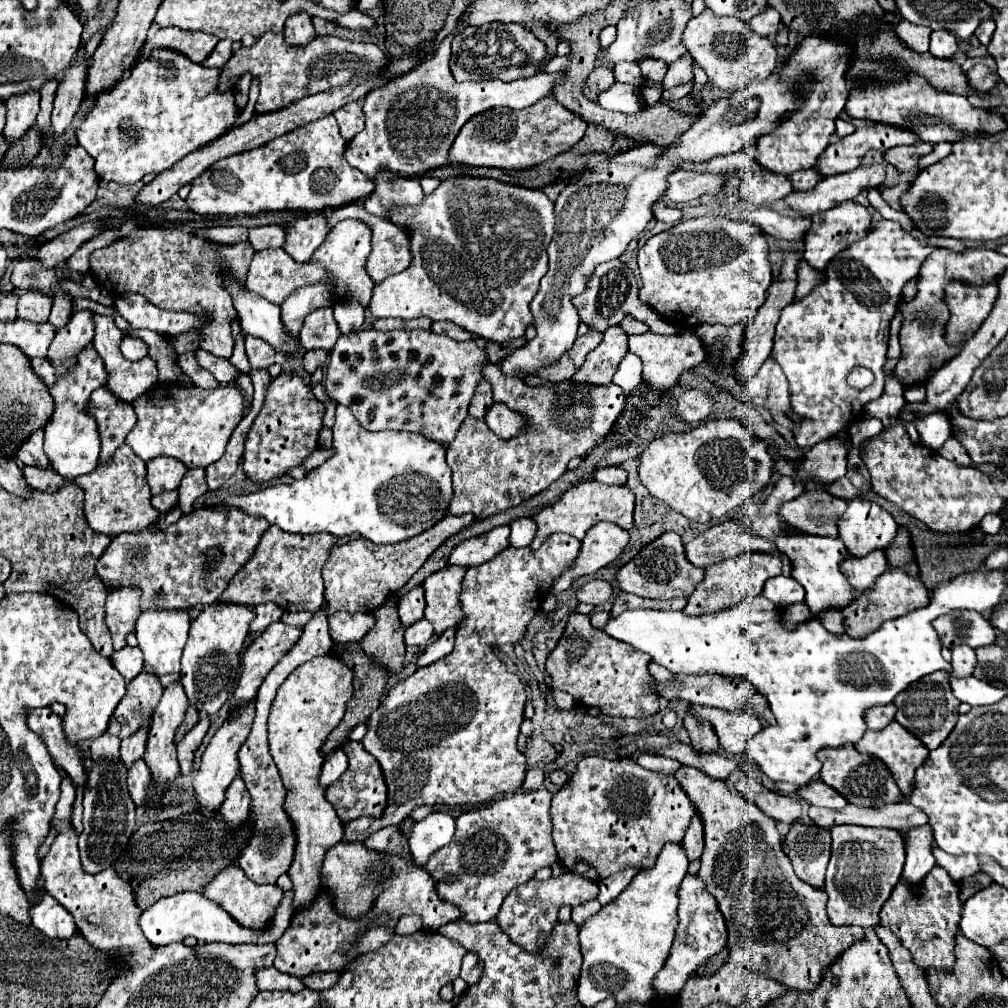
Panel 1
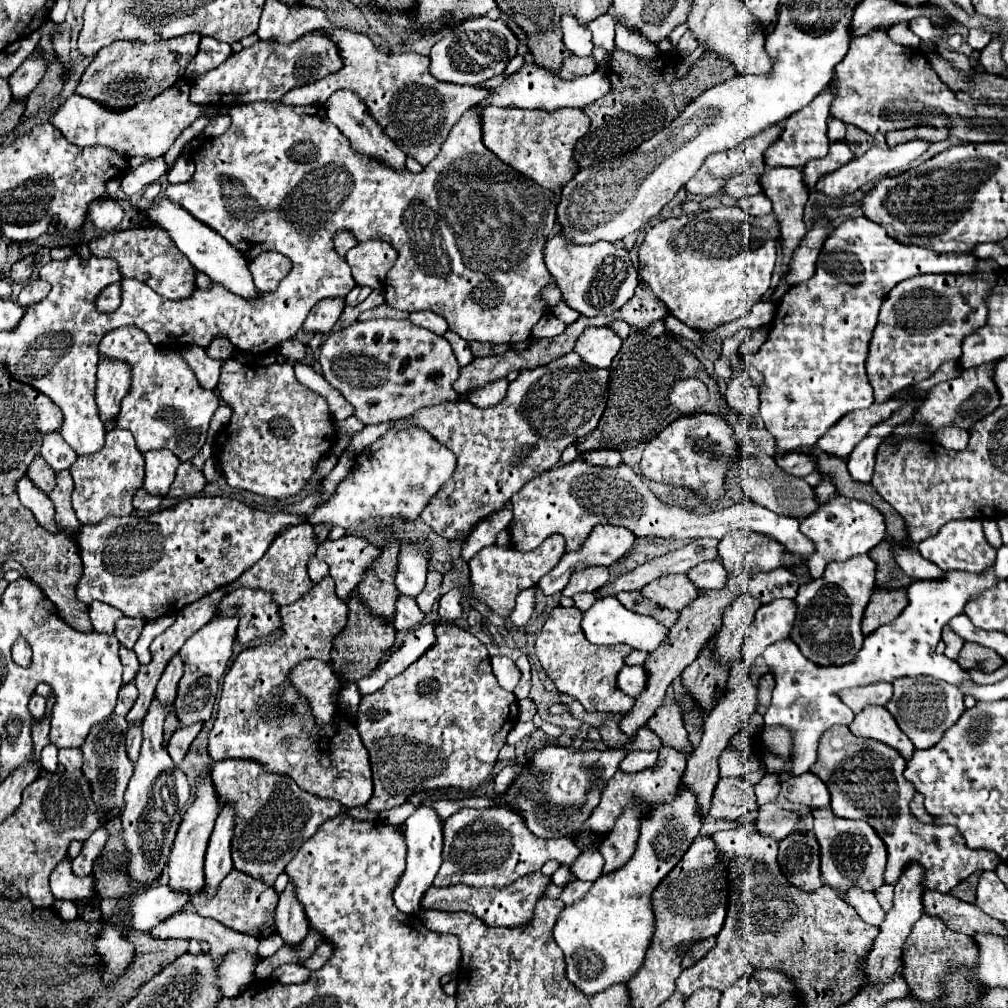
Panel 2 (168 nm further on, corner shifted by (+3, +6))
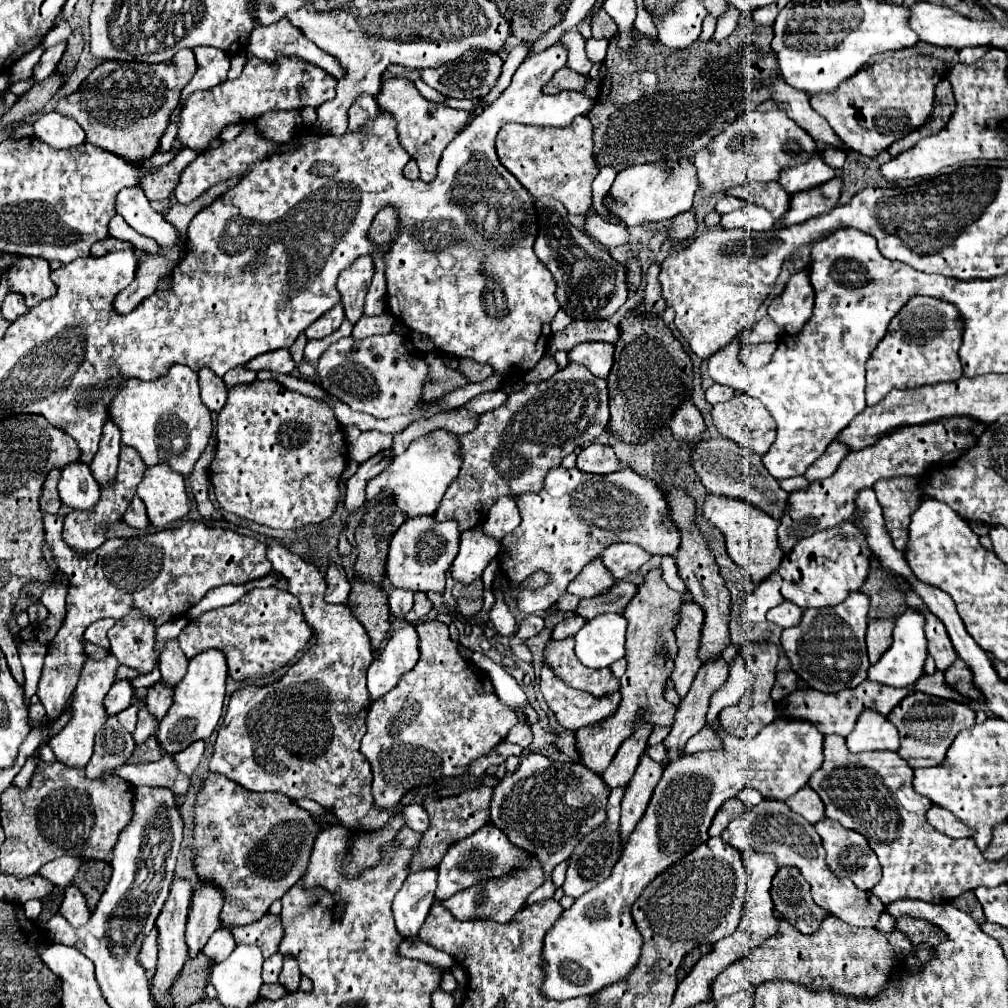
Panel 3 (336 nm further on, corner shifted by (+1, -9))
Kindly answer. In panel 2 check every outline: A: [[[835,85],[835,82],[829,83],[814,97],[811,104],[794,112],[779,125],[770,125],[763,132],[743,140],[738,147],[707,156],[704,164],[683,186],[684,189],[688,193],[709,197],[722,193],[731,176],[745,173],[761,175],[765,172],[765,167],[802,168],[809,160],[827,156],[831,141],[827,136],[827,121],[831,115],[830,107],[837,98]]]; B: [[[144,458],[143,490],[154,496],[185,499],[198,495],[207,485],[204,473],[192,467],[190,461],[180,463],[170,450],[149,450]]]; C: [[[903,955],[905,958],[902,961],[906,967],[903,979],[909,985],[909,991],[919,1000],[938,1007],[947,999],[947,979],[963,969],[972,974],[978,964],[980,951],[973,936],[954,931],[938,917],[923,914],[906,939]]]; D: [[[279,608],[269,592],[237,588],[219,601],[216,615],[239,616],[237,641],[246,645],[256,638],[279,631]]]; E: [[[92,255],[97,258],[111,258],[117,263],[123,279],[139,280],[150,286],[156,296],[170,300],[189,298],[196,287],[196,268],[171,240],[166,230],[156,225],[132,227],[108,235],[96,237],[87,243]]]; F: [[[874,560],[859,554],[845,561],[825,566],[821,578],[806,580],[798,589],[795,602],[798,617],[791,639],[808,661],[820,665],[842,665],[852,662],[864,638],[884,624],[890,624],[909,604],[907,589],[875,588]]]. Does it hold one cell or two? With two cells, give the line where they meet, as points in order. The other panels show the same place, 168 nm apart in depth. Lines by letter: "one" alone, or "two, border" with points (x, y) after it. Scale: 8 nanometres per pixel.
A: two, border (780, 124), (780, 135), (764, 151), (763, 160), (765, 166)
B: two, border (181, 463), (176, 468), (167, 495)
C: one
D: one
E: one
F: two, border (875, 588), (865, 605), (860, 621), (860, 628), (864, 637)

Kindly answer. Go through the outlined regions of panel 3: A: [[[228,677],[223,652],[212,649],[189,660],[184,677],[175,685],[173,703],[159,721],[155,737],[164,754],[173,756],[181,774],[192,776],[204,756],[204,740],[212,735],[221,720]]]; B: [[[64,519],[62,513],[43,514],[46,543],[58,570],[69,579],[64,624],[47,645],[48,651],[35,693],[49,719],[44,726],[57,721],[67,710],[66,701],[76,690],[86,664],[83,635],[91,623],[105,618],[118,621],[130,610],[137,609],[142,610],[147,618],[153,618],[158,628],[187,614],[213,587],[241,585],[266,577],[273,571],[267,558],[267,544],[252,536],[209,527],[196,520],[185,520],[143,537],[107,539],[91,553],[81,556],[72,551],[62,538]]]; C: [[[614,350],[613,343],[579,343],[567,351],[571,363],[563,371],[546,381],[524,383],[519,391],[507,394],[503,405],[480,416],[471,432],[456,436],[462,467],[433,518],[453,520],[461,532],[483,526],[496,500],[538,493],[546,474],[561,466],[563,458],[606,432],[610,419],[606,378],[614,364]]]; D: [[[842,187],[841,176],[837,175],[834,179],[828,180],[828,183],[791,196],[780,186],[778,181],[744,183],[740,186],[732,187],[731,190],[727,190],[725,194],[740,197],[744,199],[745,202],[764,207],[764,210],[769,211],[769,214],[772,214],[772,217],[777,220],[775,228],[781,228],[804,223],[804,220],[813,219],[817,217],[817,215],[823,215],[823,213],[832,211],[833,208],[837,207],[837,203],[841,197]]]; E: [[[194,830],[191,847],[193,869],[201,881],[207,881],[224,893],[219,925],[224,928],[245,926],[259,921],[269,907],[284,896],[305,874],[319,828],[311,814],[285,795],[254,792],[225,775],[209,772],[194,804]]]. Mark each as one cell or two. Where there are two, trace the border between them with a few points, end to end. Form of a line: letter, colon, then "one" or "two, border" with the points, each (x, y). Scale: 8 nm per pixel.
A: two, border (203, 740), (195, 740), (172, 755)
B: one
C: two, border (571, 363), (576, 362), (584, 366), (593, 375), (605, 380)
D: two, border (790, 196), (786, 212), (777, 220)
E: one

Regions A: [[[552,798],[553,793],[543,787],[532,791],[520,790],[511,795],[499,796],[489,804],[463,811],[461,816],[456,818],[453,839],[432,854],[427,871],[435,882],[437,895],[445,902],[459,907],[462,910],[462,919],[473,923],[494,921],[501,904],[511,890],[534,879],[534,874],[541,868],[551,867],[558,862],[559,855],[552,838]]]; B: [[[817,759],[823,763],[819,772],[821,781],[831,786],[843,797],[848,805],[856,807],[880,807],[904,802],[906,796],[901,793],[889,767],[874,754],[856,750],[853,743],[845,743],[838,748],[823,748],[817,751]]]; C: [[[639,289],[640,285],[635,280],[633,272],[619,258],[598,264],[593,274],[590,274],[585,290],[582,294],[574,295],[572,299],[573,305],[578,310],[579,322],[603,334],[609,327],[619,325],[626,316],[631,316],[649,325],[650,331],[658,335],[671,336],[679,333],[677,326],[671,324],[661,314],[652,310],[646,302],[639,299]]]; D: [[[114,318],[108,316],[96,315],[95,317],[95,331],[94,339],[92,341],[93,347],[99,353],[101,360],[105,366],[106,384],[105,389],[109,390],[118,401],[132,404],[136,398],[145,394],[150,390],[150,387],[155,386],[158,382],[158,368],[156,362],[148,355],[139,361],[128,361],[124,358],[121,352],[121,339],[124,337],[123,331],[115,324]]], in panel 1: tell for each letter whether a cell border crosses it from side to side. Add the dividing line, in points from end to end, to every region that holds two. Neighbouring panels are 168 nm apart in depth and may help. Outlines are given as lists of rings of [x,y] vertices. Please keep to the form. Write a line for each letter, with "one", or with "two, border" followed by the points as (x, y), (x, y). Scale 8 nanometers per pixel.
A: one
B: one
C: one
D: one

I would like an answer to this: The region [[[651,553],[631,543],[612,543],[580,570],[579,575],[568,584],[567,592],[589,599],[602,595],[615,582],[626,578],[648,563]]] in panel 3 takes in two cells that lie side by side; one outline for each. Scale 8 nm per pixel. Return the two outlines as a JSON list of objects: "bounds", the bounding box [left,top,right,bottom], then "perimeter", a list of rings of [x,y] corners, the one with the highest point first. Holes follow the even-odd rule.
[{"bounds":[601,543,651,582],"perimeter":[[[612,543],[601,553],[602,562],[615,582],[626,580],[631,573],[638,572],[651,557],[643,547],[631,543]]]},{"bounds":[567,556,615,599],"perimeter":[[[596,556],[568,584],[567,592],[578,595],[581,599],[589,599],[602,595],[612,585],[615,585],[612,573],[606,569],[601,556]]]}]

